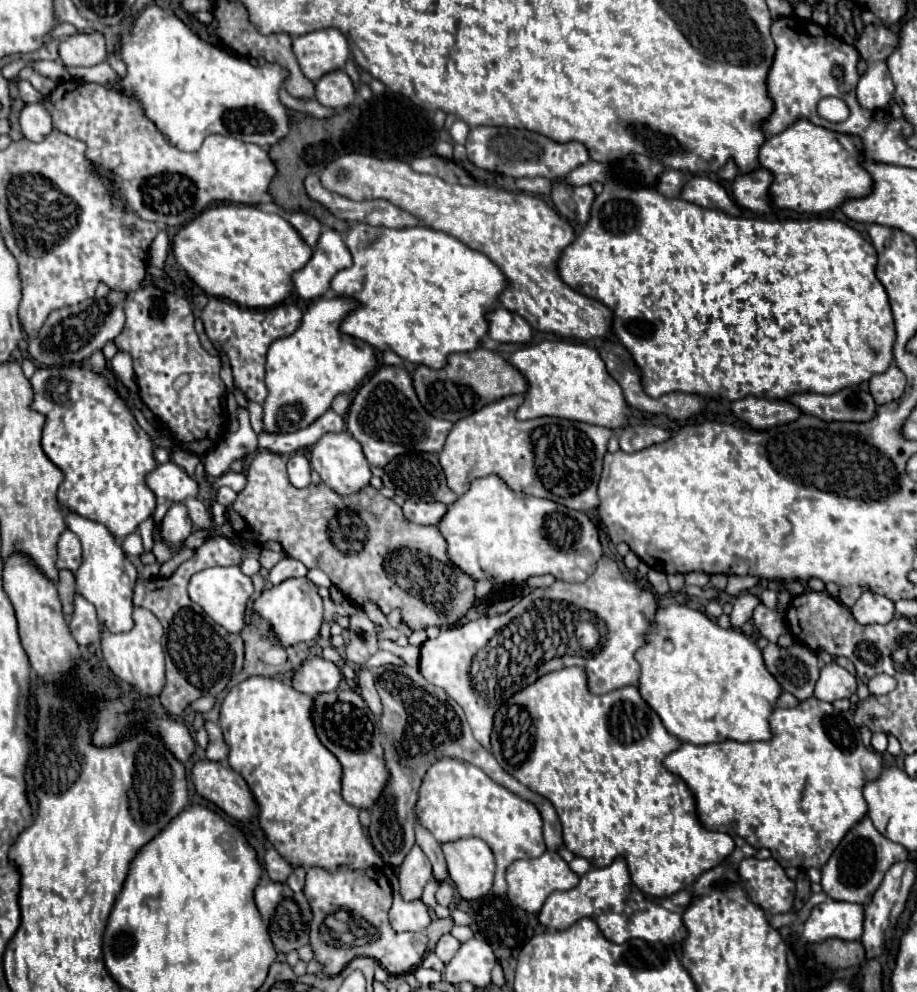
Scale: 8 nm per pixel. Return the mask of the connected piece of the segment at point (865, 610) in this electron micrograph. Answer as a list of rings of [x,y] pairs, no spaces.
[[[862,592],[850,610],[858,624],[888,624],[894,618],[894,602],[876,592]]]

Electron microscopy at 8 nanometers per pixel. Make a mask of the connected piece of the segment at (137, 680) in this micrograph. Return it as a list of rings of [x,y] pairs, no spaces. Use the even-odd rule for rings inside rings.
[[[134,606],[134,628],[130,632],[110,634],[102,630],[102,652],[110,670],[116,674],[116,678],[130,684],[140,696],[146,698],[160,696],[162,684],[166,684],[164,652],[162,652],[160,638],[162,638],[162,626],[154,618],[154,614],[136,606]]]

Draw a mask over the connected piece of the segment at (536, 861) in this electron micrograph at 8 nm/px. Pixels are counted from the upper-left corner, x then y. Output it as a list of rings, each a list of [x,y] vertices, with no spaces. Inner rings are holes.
[[[546,850],[538,858],[516,860],[514,864],[510,864],[510,868],[506,868],[508,900],[526,912],[538,912],[550,892],[572,890],[578,884],[578,880],[580,878],[568,868],[568,864],[558,856],[558,852],[550,852],[550,850]]]

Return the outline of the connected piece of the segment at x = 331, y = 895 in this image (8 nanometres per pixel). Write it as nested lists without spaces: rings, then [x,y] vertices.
[[[310,868],[306,874],[306,886],[304,894],[312,908],[312,930],[310,930],[310,946],[314,948],[316,960],[324,966],[326,976],[338,976],[342,968],[354,960],[356,956],[370,956],[388,974],[406,974],[414,966],[422,962],[422,956],[426,952],[426,934],[424,932],[394,932],[388,924],[388,910],[392,906],[392,888],[386,878],[380,876],[380,880],[374,880],[374,876],[366,870],[348,870],[340,868],[334,874],[326,872],[322,868]]]

